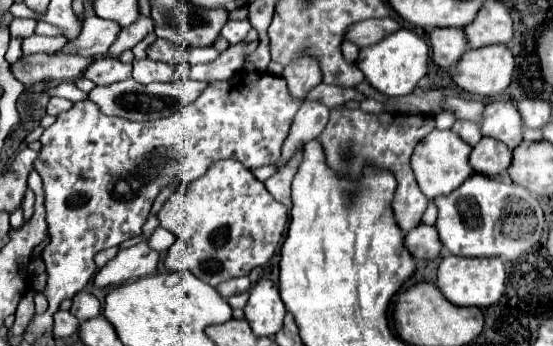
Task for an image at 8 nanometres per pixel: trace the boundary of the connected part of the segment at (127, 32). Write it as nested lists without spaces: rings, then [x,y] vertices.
[[[140,16],[138,22],[134,22],[132,26],[126,26],[120,30],[116,42],[114,42],[114,48],[110,48],[110,56],[120,56],[124,50],[130,50],[134,48],[140,40],[144,40],[150,32],[154,32],[154,18],[150,16]]]

